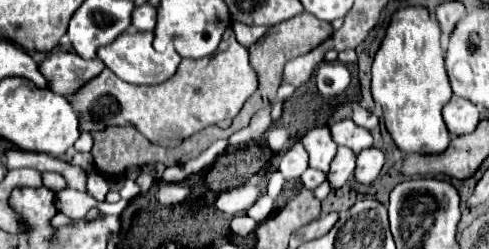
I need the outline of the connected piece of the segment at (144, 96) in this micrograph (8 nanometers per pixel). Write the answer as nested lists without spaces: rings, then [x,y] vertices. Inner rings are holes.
[[[229,35],[229,49],[205,59],[183,59],[177,73],[161,85],[131,85],[121,81],[113,71],[103,69],[101,75],[89,79],[67,101],[77,111],[81,125],[87,121],[121,127],[133,125],[151,143],[175,147],[209,125],[233,119],[255,89],[257,75],[249,67],[249,53],[239,45],[235,35]]]

